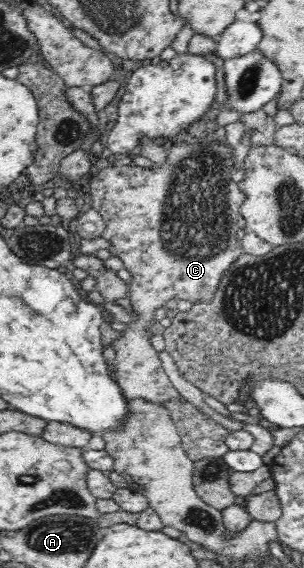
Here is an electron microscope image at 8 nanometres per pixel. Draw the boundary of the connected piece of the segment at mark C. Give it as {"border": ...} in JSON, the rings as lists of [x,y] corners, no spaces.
{"border":[[[181,141],[179,143],[173,143],[173,146],[169,148],[165,160],[163,162],[153,162],[152,167],[141,167],[137,165],[109,165],[102,170],[98,171],[89,181],[89,191],[92,197],[92,207],[94,207],[105,220],[105,231],[101,235],[102,239],[107,240],[111,246],[109,246],[109,252],[111,258],[115,257],[123,263],[123,269],[127,270],[131,274],[131,278],[127,282],[128,284],[128,298],[131,302],[131,307],[135,313],[135,319],[127,323],[127,327],[121,331],[121,335],[111,343],[113,349],[115,349],[115,362],[117,363],[117,375],[115,375],[115,380],[117,380],[118,386],[122,389],[122,394],[124,398],[129,401],[132,399],[137,399],[140,397],[145,401],[155,401],[157,404],[164,404],[167,402],[185,402],[183,397],[177,392],[175,388],[171,385],[169,377],[165,374],[165,371],[161,365],[160,354],[153,350],[152,347],[152,335],[149,332],[151,329],[151,324],[155,320],[155,312],[160,308],[164,308],[167,302],[171,300],[185,300],[191,302],[193,305],[195,303],[211,303],[213,297],[219,289],[221,278],[225,275],[225,271],[228,271],[233,263],[237,262],[237,259],[241,258],[242,247],[239,246],[240,237],[238,237],[239,231],[239,219],[242,218],[242,213],[240,212],[241,204],[246,200],[246,193],[241,191],[240,183],[235,182],[231,175],[237,171],[235,168],[235,156],[233,154],[233,149],[229,144],[221,144],[220,142],[212,141],[208,143],[201,143],[199,141],[194,143],[189,143],[187,141]]]}

